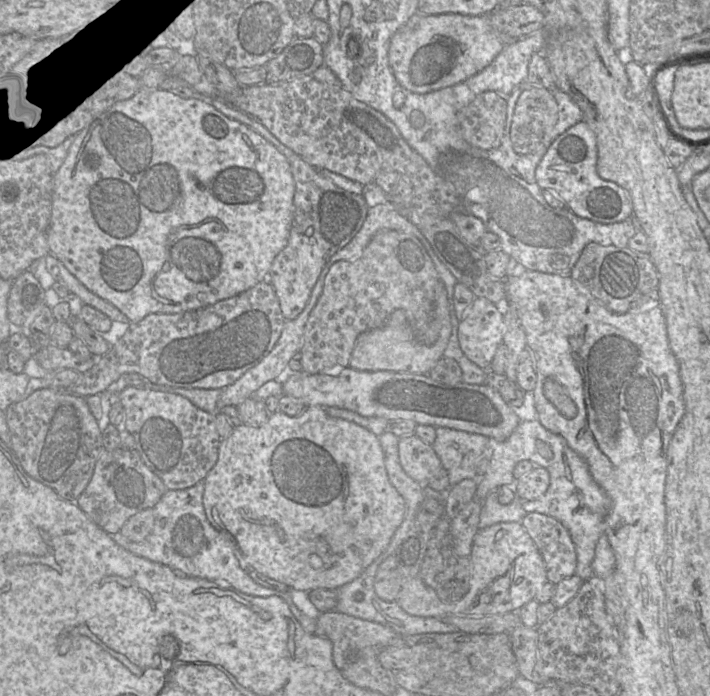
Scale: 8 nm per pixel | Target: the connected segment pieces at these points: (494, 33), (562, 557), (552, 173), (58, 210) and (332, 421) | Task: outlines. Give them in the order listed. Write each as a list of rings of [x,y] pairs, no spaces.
[[[414,14],[400,27],[390,40],[389,64],[398,84],[408,92],[429,93],[461,83],[487,67],[509,44],[519,38],[498,31],[489,15],[467,16],[462,14],[425,15]]]
[[[527,513],[521,521],[540,552],[547,581],[557,585],[575,574],[576,550],[568,530],[551,516]]]
[[[580,121],[556,137],[535,170],[541,189],[554,192],[575,215],[595,222],[610,224],[630,219],[632,201],[625,189],[602,179],[597,173],[597,143],[593,130]]]
[[[142,88],[132,97],[119,101],[96,115],[85,124],[76,134],[75,139],[69,147],[68,154],[54,174],[52,192],[52,212],[48,227],[48,246],[49,253],[59,259],[64,266],[91,292],[110,302],[122,313],[130,322],[138,322],[145,316],[153,313],[179,313],[188,310],[197,310],[212,305],[218,301],[238,295],[253,287],[258,282],[267,281],[268,272],[274,258],[286,246],[294,217],[294,193],[295,182],[288,159],[268,140],[248,126],[235,121],[208,104],[197,98],[183,98],[178,94],[161,88]]]
[[[307,406],[298,416],[288,416],[278,410],[261,425],[242,423],[235,426],[232,433],[221,440],[218,460],[203,482],[206,516],[211,525],[232,544],[240,567],[260,586],[279,591],[336,590],[353,581],[387,548],[406,513],[404,498],[388,478],[379,437],[354,422],[329,416],[321,406]]]

